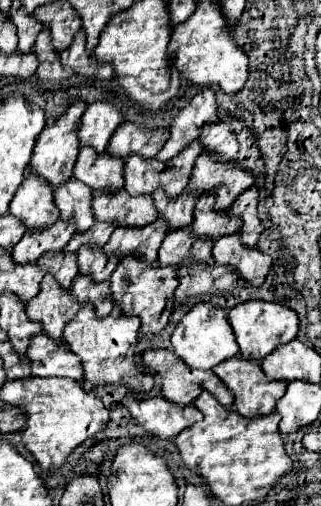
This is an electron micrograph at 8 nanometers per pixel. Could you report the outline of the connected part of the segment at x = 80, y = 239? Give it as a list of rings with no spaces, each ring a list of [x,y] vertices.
[[[96,221],[96,223],[92,225],[92,229],[88,229],[88,233],[76,233],[74,239],[68,243],[68,249],[64,249],[64,251],[74,253],[74,251],[78,251],[78,249],[84,247],[84,245],[102,247],[102,245],[110,239],[110,235],[112,235],[114,229],[116,229],[116,225],[108,225],[108,223]]]

